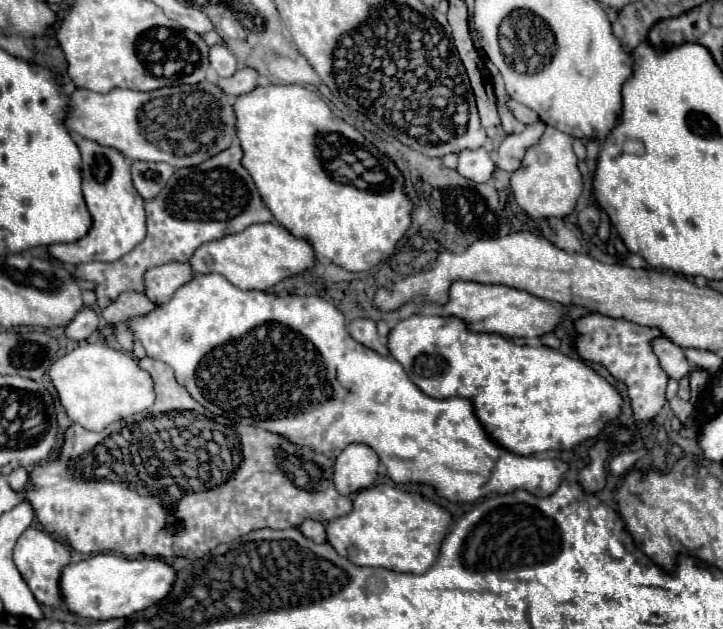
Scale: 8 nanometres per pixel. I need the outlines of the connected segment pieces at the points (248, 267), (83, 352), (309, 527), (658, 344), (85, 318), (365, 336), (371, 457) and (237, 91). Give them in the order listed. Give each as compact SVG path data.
M265 222L251 224L239 234L199 246L189 264L197 274L221 274L241 290L269 290L289 276L311 270L317 264L317 258L305 238L293 236L277 222Z
M101 342L81 344L63 358L55 360L49 376L59 392L67 416L93 432L99 432L113 422L143 412L155 402L151 374L139 368L137 358L127 352L109 348Z
M307 520L299 526L301 534L313 542L325 542L325 526L321 522L315 522L315 520Z
M661 336L653 338L651 346L653 346L653 352L657 354L657 358L661 362L661 368L667 372L669 378L681 380L689 372L689 362L683 354L683 348L679 348L677 344L673 344L671 340L661 338Z
M83 308L75 320L65 328L67 338L69 340L87 340L89 336L93 336L99 330L99 316L95 314L95 310L91 308Z
M369 318L353 320L353 322L349 324L349 334L351 334L357 342L365 344L367 348L379 352L381 356L391 356L391 354L389 354L389 348L379 340L379 334L377 334L377 328L375 328L375 322L373 322L373 320L369 320Z
M349 444L335 460L335 488L349 496L377 480L379 456L367 444Z
M245 68L235 72L231 78L219 78L217 82L219 86L223 86L223 90L227 90L227 96L241 96L259 86L259 72Z

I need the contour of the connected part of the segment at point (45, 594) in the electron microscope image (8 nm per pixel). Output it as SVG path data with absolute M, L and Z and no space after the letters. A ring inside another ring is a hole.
M27 528L15 544L13 560L15 560L19 574L23 576L25 584L29 586L29 590L33 592L33 596L39 604L43 604L43 606L61 606L63 604L59 580L61 580L61 570L67 564L71 564L71 552L61 542L57 542L55 538L51 538L43 530Z

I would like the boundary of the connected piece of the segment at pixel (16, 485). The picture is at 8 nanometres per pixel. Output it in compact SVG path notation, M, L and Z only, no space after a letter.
M25 468L13 470L13 472L7 476L7 482L9 482L9 486L11 486L15 492L25 492L25 490L27 490L27 482L29 482L27 470L25 470Z

